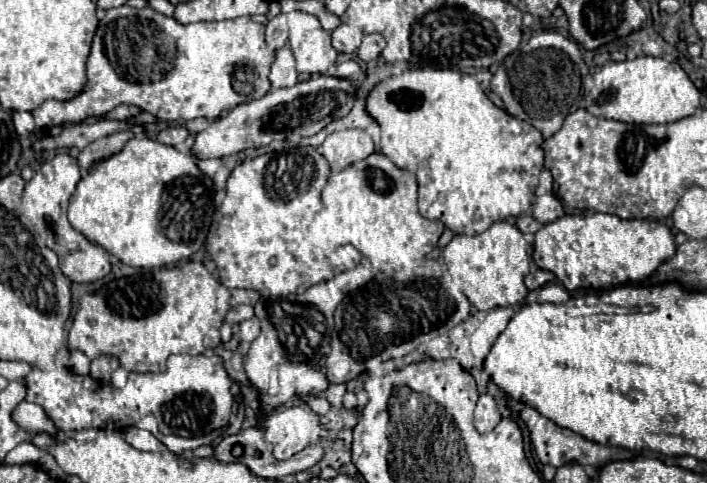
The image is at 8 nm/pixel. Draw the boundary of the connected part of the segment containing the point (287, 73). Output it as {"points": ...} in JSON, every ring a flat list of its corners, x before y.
{"points":[[282,46,276,52,276,58,270,66,270,74,268,74,270,86,272,88,286,88,286,86,294,86,298,82,298,74,294,70,294,58,288,46]]}

